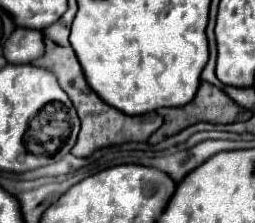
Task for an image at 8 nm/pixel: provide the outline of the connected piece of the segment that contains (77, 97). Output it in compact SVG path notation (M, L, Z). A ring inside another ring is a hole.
M45 38L45 54L39 58L39 60L33 60L35 66L43 66L47 70L51 70L59 84L63 86L63 90L67 92L67 96L71 98L71 102L75 104L75 110L79 112L79 118L81 118L81 132L79 132L79 140L77 140L77 146L71 150L73 156L89 156L91 152L95 152L97 148L103 148L107 144L119 144L125 140L145 140L149 138L161 122L147 122L149 118L139 118L139 116L123 116L123 112L107 106L93 90L91 86L87 84L85 76L83 76L83 70L81 70L81 64L73 52L71 46L57 46L55 42L51 42L49 38ZM123 122L125 122L125 128L123 128Z

